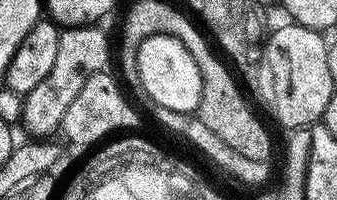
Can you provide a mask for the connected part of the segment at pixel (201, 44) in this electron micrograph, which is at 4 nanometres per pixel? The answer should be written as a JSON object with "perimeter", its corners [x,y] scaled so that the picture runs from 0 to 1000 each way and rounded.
{"perimeter":[[[579,115],[567,140],[499,140],[493,170],[528,190],[528,210],[540,210],[552,250],[564,250],[564,290],[588,310],[588,350],[599,370],[599,490],[588,545],[593,600],[611,610],[614,640],[647,670],[647,690],[659,690],[659,710],[671,710],[682,750],[718,770],[718,790],[730,790],[745,820],[772,830],[795,810],[783,800],[807,780],[807,680],[783,645],[780,610],[748,565],[733,490],[712,465],[712,440],[688,385],[691,345],[656,295],[620,185]]]}

